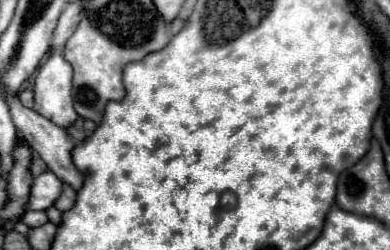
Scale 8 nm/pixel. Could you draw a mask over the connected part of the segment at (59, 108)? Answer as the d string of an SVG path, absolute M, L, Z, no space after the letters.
M62 51L52 53L38 69L34 111L60 127L68 127L78 119L72 107L72 65L64 59Z

